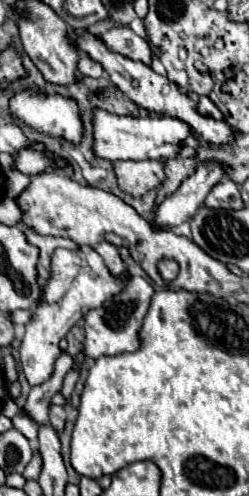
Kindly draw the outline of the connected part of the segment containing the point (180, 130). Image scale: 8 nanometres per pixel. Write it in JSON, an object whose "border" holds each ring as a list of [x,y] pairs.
{"border":[[[102,109],[94,111],[94,153],[108,161],[118,159],[172,159],[192,137],[190,125],[174,117],[120,117]]]}

